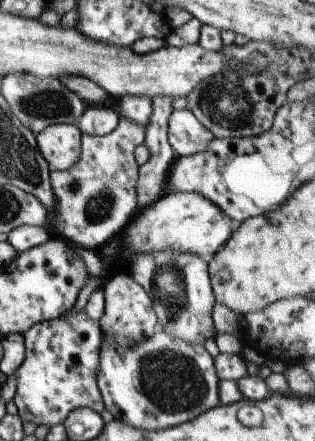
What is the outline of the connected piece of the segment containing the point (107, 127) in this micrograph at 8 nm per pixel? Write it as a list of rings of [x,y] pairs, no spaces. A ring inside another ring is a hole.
[[[86,105],[77,125],[83,135],[103,136],[117,128],[119,116],[114,106]]]

